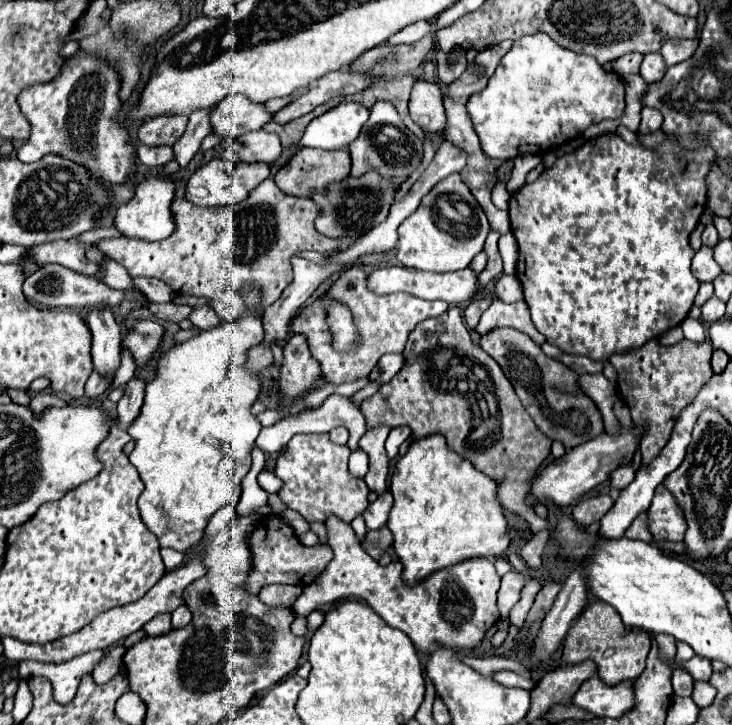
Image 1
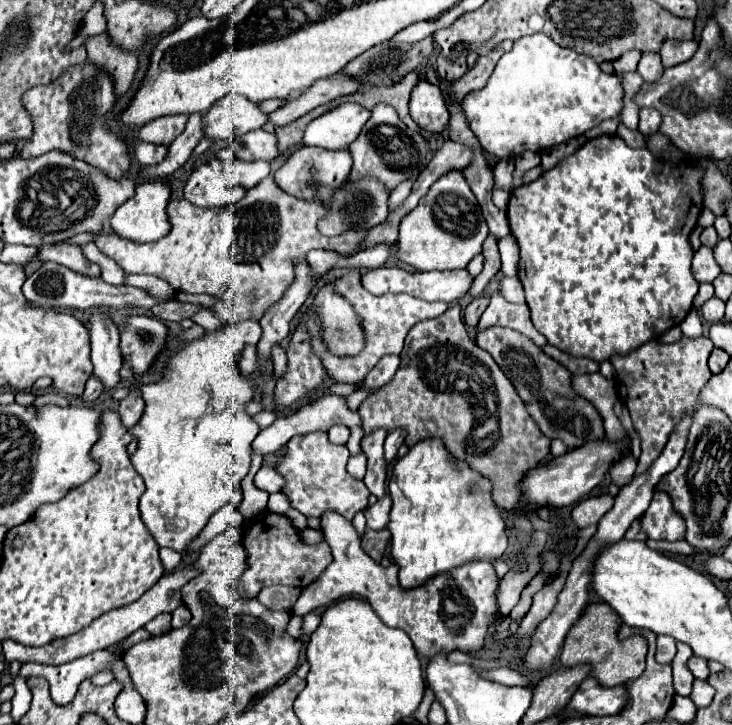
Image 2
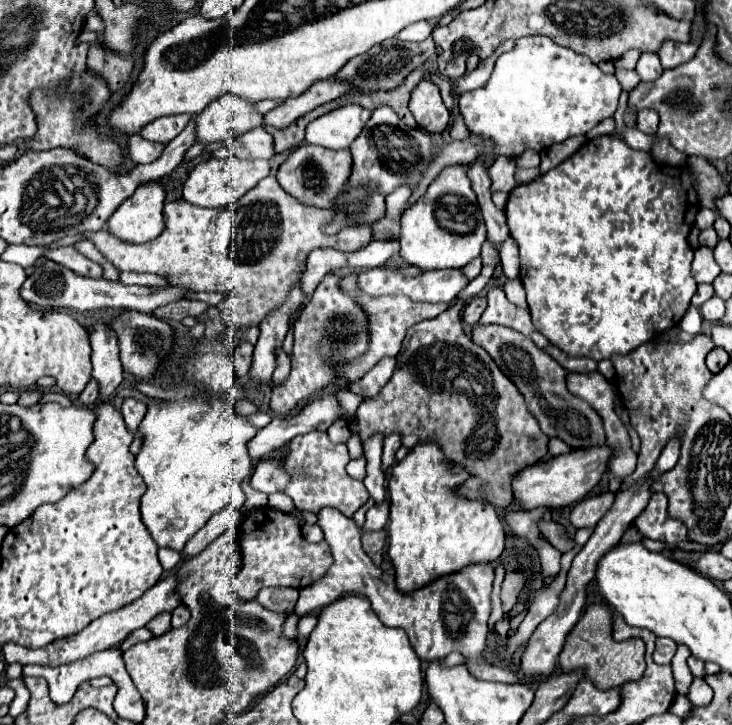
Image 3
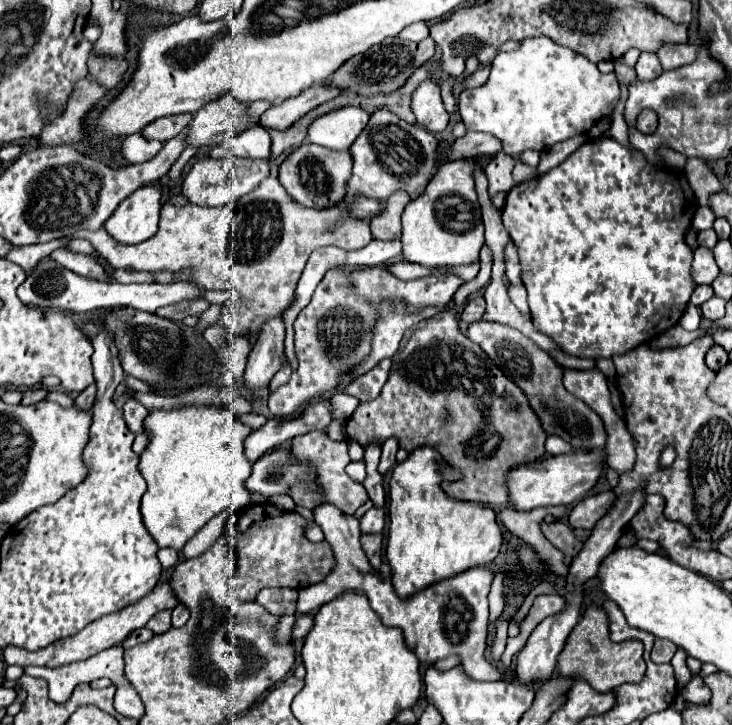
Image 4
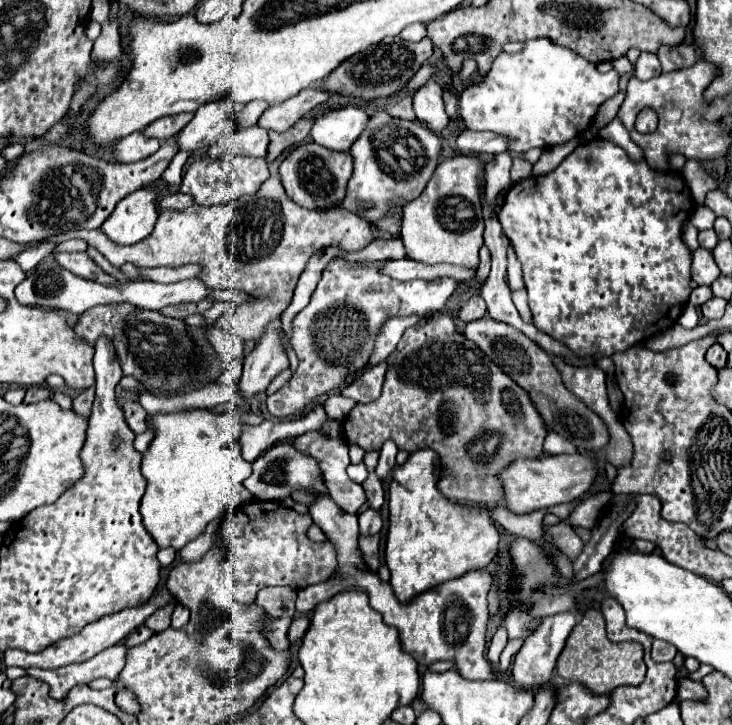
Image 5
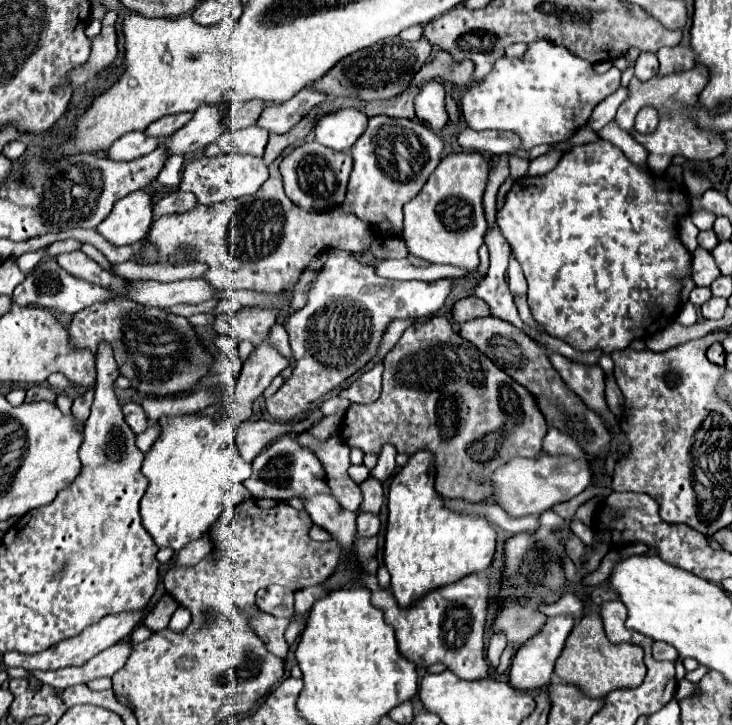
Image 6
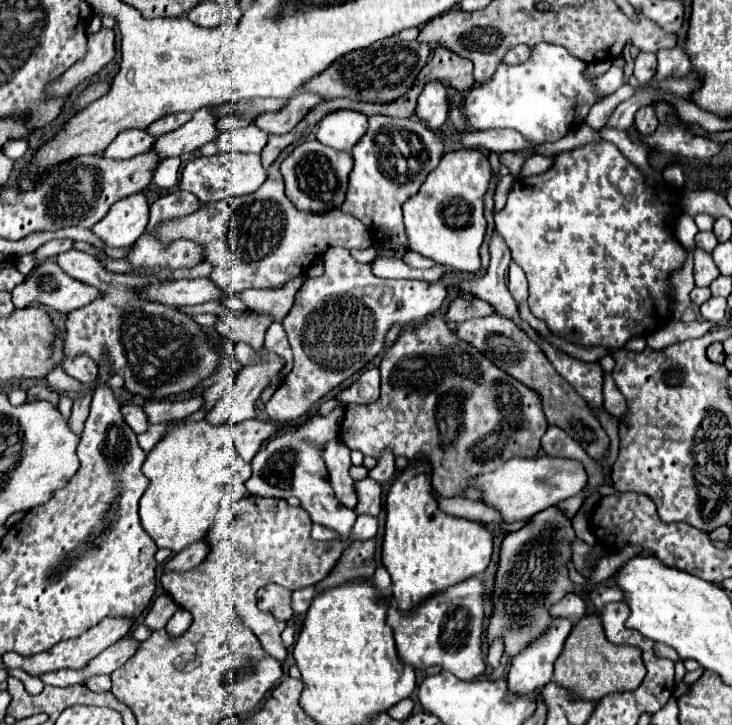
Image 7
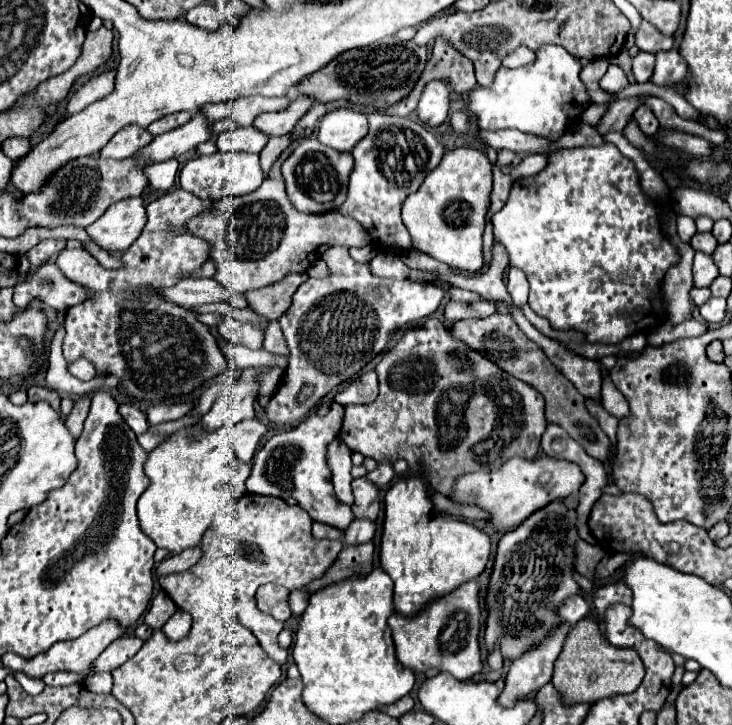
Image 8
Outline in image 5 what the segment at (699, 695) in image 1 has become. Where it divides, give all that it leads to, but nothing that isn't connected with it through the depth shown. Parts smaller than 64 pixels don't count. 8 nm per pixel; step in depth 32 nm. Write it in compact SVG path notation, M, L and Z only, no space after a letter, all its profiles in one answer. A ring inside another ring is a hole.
M682 678L678 682L678 700L702 700L706 696L706 690L700 682L694 682L690 678Z

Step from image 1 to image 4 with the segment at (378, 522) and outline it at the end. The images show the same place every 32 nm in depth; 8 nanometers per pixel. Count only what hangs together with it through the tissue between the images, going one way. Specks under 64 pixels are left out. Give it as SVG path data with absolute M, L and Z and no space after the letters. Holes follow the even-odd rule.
M370 508L360 520L362 534L382 532L382 528L384 528L384 508Z

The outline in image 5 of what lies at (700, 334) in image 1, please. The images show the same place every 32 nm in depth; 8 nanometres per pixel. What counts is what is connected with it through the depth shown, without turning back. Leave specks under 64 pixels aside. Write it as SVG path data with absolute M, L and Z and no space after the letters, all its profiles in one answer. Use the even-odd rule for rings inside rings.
M688 302L688 304L684 306L684 312L680 314L678 324L680 324L680 326L684 326L684 328L694 328L694 326L698 324L698 312L696 312L694 304L690 304L690 302Z

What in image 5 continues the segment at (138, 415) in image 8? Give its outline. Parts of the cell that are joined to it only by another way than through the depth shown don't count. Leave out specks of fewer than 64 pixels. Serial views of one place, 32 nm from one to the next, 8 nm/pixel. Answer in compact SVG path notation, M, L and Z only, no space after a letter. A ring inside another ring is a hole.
M136 402L124 404L124 416L126 416L126 422L134 434L140 434L148 428L148 420L146 420L148 414L140 404L136 404Z

